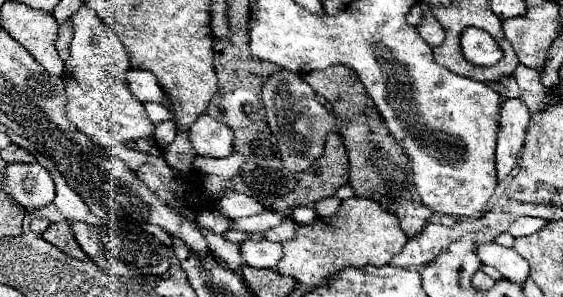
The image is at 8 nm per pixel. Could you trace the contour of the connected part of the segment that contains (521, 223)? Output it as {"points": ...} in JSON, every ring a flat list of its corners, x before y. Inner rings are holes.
{"points":[[528,216,520,217,510,225,508,232,513,237,523,237,523,235,533,235,533,233,541,231,543,225,547,225,545,219]]}

